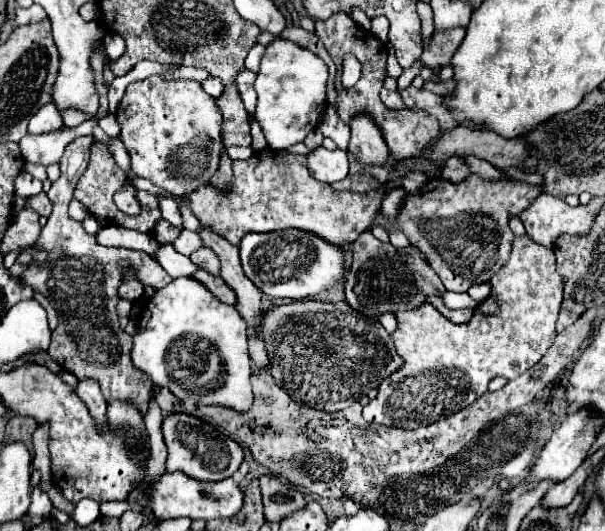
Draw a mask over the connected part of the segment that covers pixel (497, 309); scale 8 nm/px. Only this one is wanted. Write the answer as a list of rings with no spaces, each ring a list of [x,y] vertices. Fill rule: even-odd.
[[[527,234],[515,236],[511,256],[507,264],[491,278],[491,286],[493,286],[491,296],[475,308],[473,318],[465,324],[455,324],[447,320],[431,304],[423,304],[421,308],[417,308],[417,312],[405,312],[405,316],[397,316],[399,328],[391,338],[405,364],[401,370],[393,372],[389,380],[381,382],[377,398],[363,408],[363,418],[367,422],[393,426],[393,428],[407,428],[407,430],[429,426],[437,420],[443,420],[463,410],[479,396],[483,396],[487,392],[487,384],[495,376],[503,376],[509,380],[517,378],[519,374],[523,374],[541,360],[541,356],[553,344],[553,338],[557,334],[555,322],[563,296],[561,276],[555,270],[553,248],[547,248],[531,240]]]

